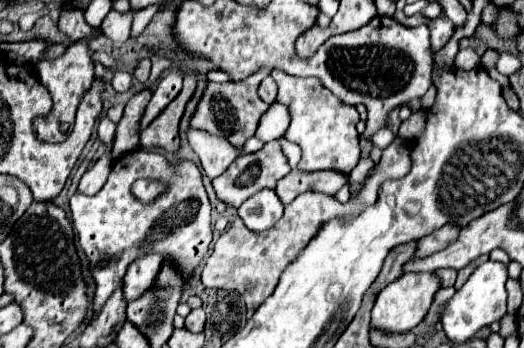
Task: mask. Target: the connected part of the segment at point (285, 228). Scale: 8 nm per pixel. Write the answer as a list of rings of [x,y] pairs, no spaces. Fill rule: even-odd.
[[[395,137],[395,141],[383,151],[379,169],[369,177],[363,191],[355,199],[349,199],[347,203],[339,203],[339,201],[335,201],[335,197],[329,197],[325,193],[303,193],[301,197],[295,197],[293,203],[289,203],[285,207],[281,221],[277,221],[265,233],[253,233],[253,231],[245,229],[241,217],[235,217],[235,221],[223,231],[223,235],[215,243],[211,255],[207,257],[207,263],[201,271],[203,285],[207,289],[239,291],[241,297],[245,299],[247,309],[257,309],[273,293],[285,267],[297,257],[297,253],[301,253],[301,249],[305,249],[307,241],[311,241],[311,237],[317,233],[317,229],[325,221],[329,221],[333,217],[343,217],[343,219],[355,217],[361,207],[375,203],[379,183],[383,183],[385,179],[399,179],[409,169],[411,169],[409,143],[401,137]]]

